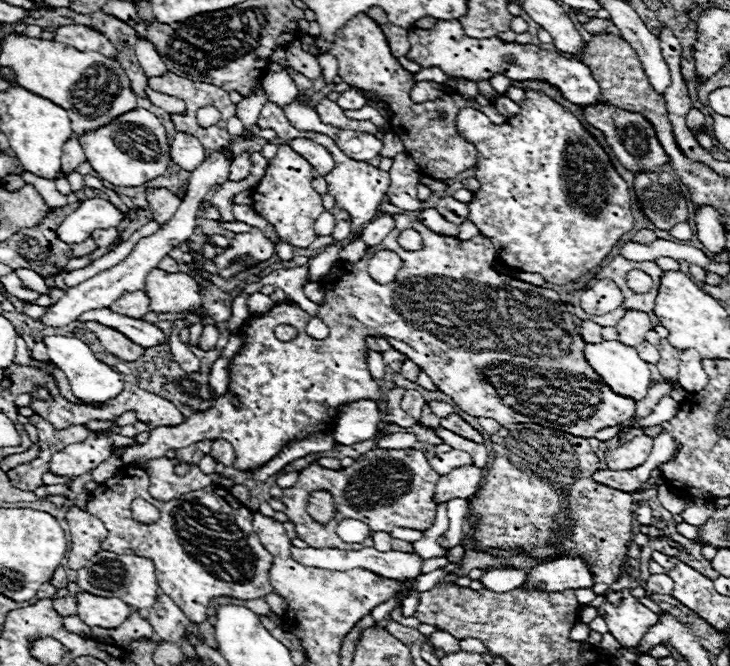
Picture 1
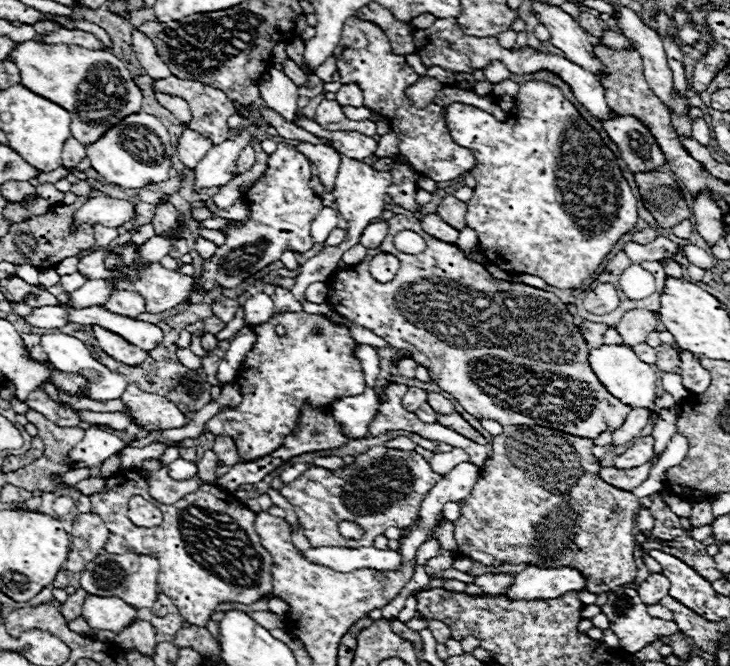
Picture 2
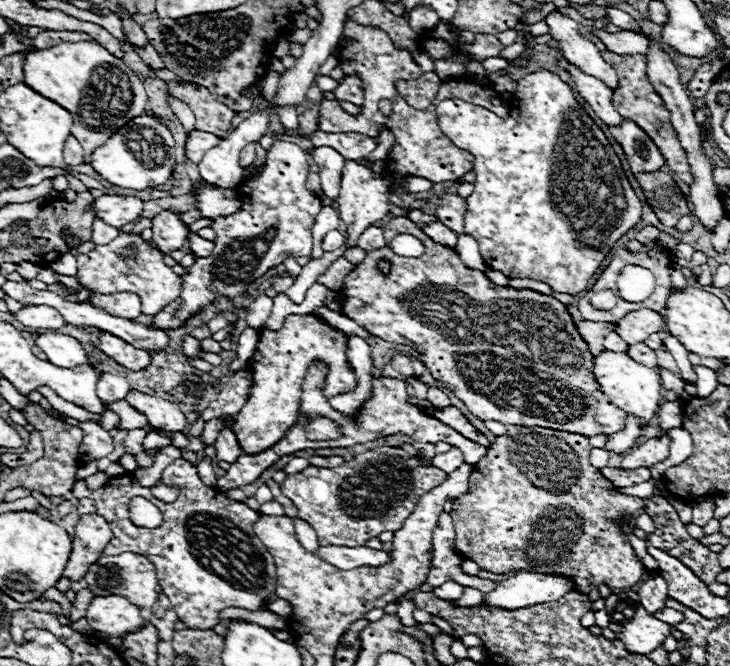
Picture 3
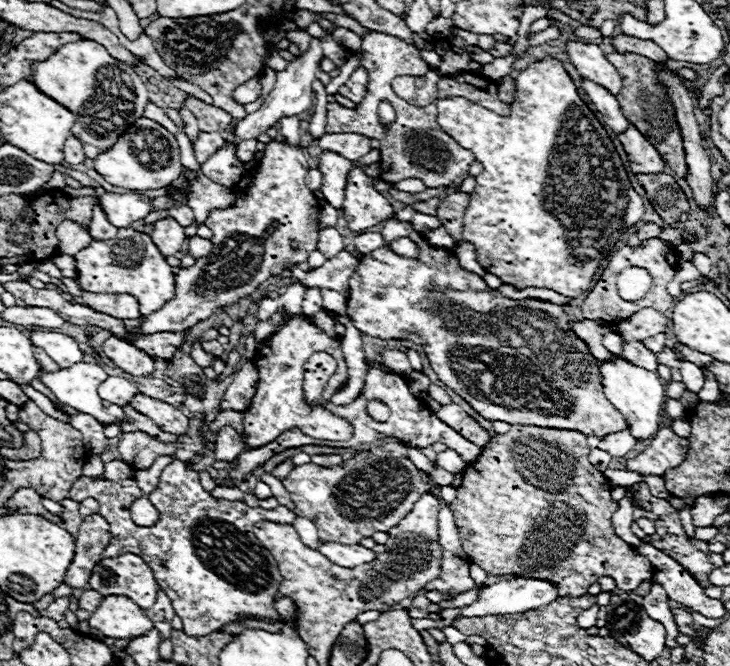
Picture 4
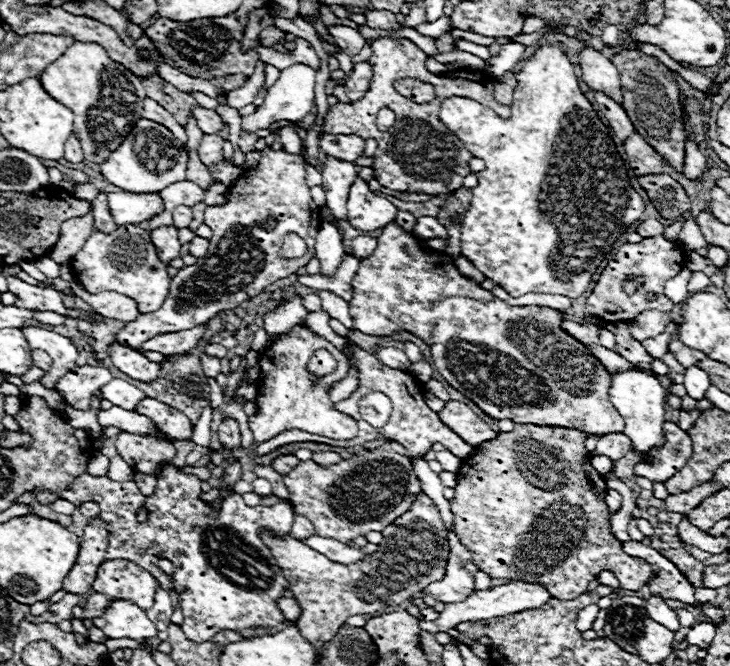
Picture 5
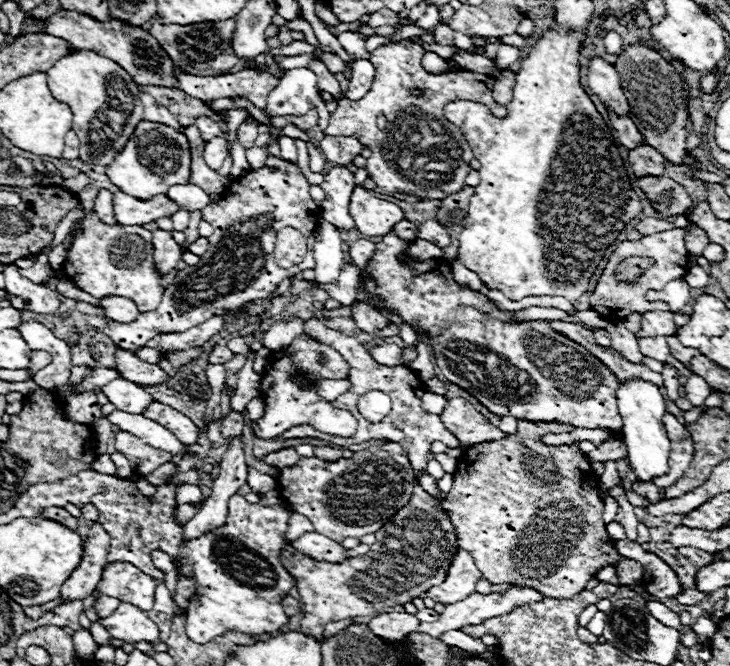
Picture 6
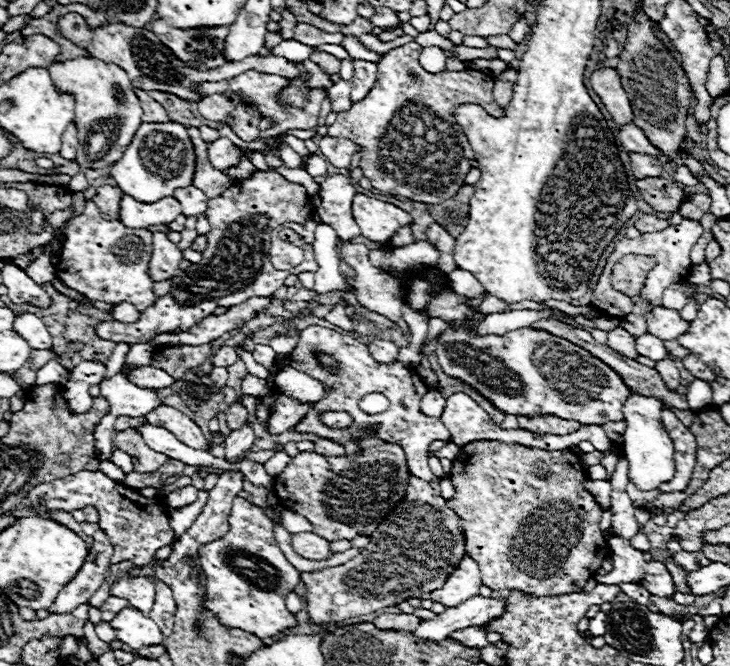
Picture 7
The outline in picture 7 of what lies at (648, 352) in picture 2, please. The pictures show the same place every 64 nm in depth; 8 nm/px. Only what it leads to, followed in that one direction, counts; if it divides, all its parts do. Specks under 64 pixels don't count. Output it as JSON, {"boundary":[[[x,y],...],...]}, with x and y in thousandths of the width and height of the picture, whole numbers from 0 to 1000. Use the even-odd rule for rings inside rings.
{"boundary":[[[844,489],[841,495],[833,498],[833,520],[838,526],[844,526],[847,532],[855,532],[858,538],[866,538],[866,541],[874,538],[871,508],[866,502],[860,502],[852,489]]]}

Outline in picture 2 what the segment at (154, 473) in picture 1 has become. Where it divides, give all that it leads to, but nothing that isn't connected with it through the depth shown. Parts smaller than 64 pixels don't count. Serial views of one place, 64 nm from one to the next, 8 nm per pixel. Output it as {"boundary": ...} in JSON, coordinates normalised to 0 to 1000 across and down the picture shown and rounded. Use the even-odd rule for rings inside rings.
{"boundary":[[[197,691],[195,706],[200,706],[207,716],[204,721],[205,745],[225,757],[241,754],[278,727],[271,712],[253,722],[236,721],[230,715],[230,700],[222,700],[216,691]]]}

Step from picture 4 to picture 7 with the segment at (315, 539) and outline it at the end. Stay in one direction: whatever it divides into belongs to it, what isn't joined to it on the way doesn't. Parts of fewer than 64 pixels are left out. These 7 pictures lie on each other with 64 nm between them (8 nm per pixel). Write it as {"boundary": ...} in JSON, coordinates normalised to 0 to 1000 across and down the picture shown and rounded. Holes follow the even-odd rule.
{"boundary":[[[389,766],[386,772],[386,787],[397,802],[411,802],[411,799],[427,799],[427,787],[416,775],[397,766]]]}

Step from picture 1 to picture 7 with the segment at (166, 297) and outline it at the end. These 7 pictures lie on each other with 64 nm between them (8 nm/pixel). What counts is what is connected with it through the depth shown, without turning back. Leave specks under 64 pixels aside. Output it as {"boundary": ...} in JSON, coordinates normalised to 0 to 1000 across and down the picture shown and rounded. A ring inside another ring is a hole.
{"boundary":[[[121,300],[115,318],[96,330],[90,342],[90,360],[85,363],[77,414],[126,450],[145,456],[178,453],[195,468],[216,450],[211,441],[211,423],[203,411],[208,354],[211,351],[200,342],[173,342],[164,330],[142,330],[134,318],[134,309]]]}

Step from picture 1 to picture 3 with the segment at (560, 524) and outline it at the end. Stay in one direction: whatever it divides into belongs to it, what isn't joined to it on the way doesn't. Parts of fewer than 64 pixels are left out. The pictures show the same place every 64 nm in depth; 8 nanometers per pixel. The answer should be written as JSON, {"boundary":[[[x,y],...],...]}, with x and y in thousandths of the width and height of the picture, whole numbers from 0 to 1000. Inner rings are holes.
{"boundary":[[[696,640],[693,652],[690,655],[679,655],[679,664],[668,673],[668,682],[649,700],[652,706],[644,715],[644,736],[633,748],[627,748],[627,751],[619,754],[622,757],[619,778],[622,778],[622,796],[625,796],[625,820],[627,820],[627,826],[638,838],[649,841],[658,853],[671,856],[677,862],[690,862],[690,859],[699,859],[699,856],[732,856],[732,859],[753,859],[753,862],[784,865],[792,874],[789,889],[797,889],[797,892],[805,892],[808,886],[814,886],[814,883],[819,883],[825,877],[836,880],[838,886],[841,883],[863,883],[863,880],[874,877],[877,865],[882,859],[882,847],[868,832],[860,805],[849,796],[849,790],[844,787],[844,781],[855,778],[863,787],[868,781],[866,772],[874,769],[882,760],[882,751],[871,748],[871,745],[860,745],[860,742],[844,739],[844,733],[822,712],[822,706],[808,697],[808,676],[811,676],[811,670],[808,670],[805,658],[800,658],[795,652],[778,652],[778,649],[767,649],[767,646],[751,646],[751,643],[740,643],[740,640]]]}

